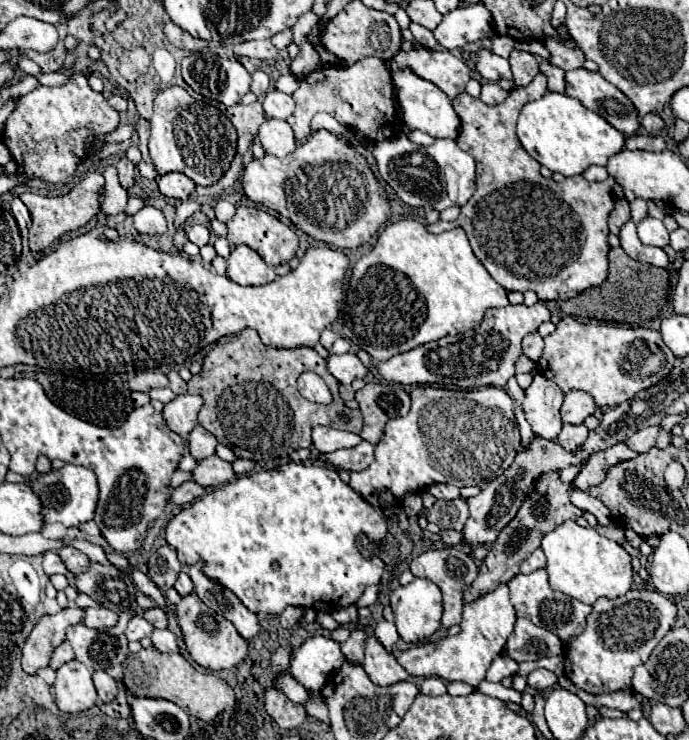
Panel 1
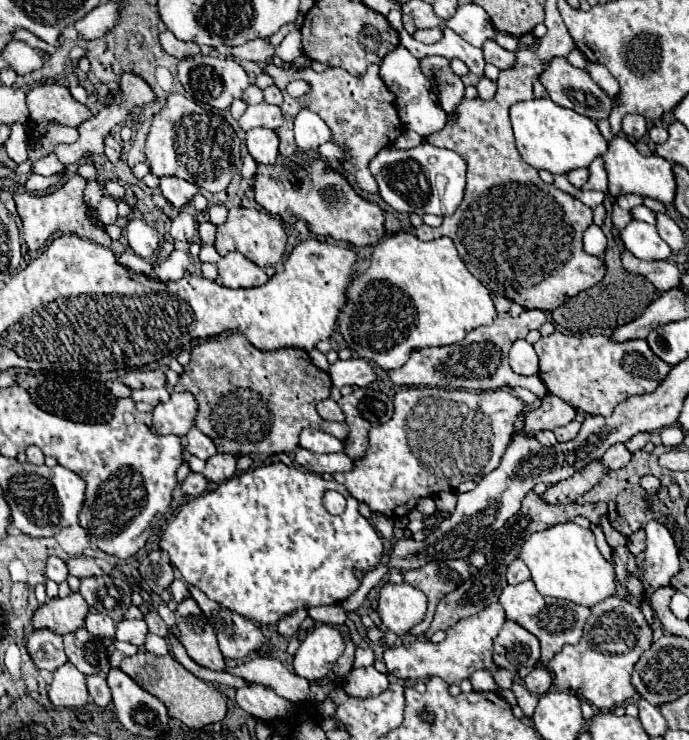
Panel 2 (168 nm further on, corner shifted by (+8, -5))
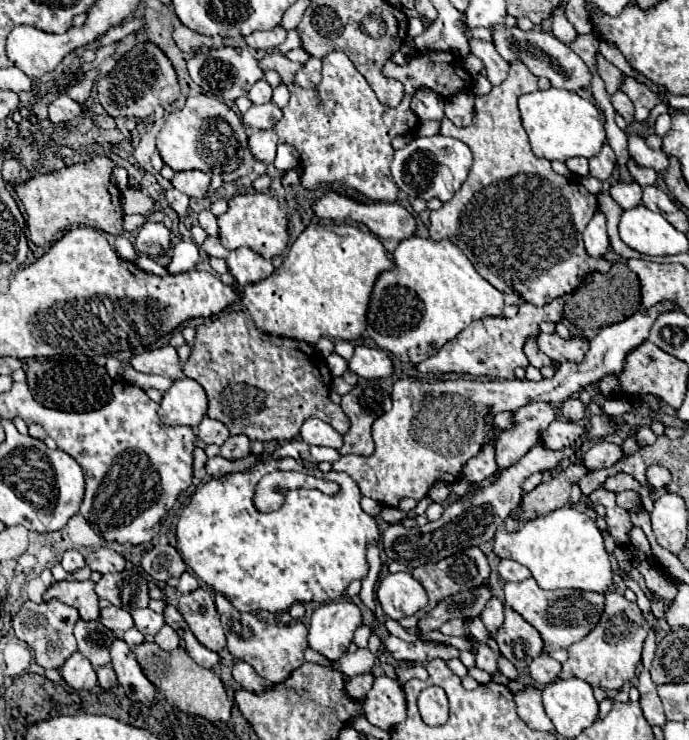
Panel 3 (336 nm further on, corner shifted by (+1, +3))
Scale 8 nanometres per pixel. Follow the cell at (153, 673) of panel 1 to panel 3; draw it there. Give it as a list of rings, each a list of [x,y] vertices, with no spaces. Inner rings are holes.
[[[142,642],[134,648],[134,656],[138,660],[138,664],[142,666],[142,672],[146,674],[146,678],[166,696],[166,702],[172,706],[178,706],[182,712],[194,714],[194,716],[202,716],[210,722],[228,722],[231,716],[231,709],[234,701],[228,698],[224,684],[220,682],[220,678],[208,670],[198,666],[184,648],[176,648],[172,652],[164,652],[162,648],[158,648],[158,644],[148,644]]]

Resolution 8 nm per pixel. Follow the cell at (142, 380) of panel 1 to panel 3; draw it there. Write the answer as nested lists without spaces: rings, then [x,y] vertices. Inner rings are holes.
[[[172,346],[132,356],[130,364],[132,364],[134,370],[144,372],[144,374],[160,374],[160,376],[170,378],[170,380],[184,378],[178,354],[176,354],[176,350]]]

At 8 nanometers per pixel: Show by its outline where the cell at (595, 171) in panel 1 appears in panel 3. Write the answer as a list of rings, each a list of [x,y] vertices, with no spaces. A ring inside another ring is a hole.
[[[568,158],[566,160],[566,166],[572,174],[578,174],[578,176],[588,176],[588,160],[586,158]]]

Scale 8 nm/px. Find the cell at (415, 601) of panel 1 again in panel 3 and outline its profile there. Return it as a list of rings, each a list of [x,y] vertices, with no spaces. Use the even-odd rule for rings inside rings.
[[[408,572],[388,574],[378,586],[378,602],[392,620],[416,614],[428,604],[424,586]]]

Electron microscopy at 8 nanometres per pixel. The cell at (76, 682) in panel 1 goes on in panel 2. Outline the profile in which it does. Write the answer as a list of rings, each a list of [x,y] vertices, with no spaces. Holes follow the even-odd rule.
[[[71,662],[63,664],[53,672],[53,682],[49,686],[49,698],[57,708],[79,708],[89,700],[85,674],[81,674]]]

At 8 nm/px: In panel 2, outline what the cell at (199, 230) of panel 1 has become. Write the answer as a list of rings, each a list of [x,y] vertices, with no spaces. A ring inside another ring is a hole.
[[[179,210],[179,214],[175,218],[171,218],[171,230],[169,234],[173,236],[173,240],[181,240],[181,242],[191,242],[193,234],[195,234],[195,220]]]

